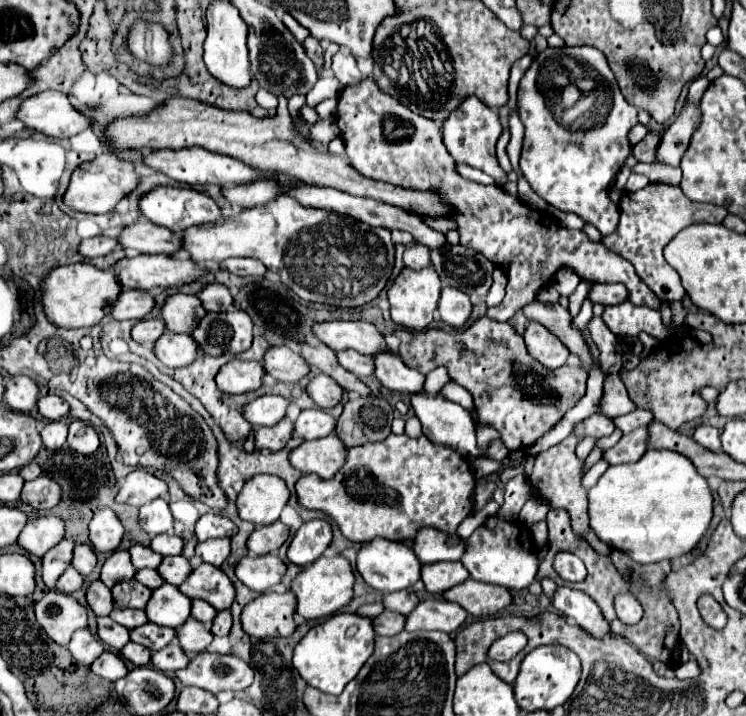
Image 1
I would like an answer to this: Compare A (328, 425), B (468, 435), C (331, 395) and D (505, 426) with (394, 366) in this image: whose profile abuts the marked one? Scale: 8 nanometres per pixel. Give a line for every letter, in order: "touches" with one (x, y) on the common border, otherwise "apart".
A: apart
B: touches (415, 393)
C: apart
D: touches (408, 365)

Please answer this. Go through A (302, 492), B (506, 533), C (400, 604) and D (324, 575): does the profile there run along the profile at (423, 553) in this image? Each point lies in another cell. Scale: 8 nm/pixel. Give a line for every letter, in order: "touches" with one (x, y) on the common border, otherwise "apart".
A: touches (432, 527)
B: touches (465, 550)
C: apart
D: apart

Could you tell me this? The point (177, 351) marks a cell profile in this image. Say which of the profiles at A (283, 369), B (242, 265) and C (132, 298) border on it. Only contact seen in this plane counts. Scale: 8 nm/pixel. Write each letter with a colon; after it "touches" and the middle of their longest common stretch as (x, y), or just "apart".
A: apart
B: apart
C: apart

